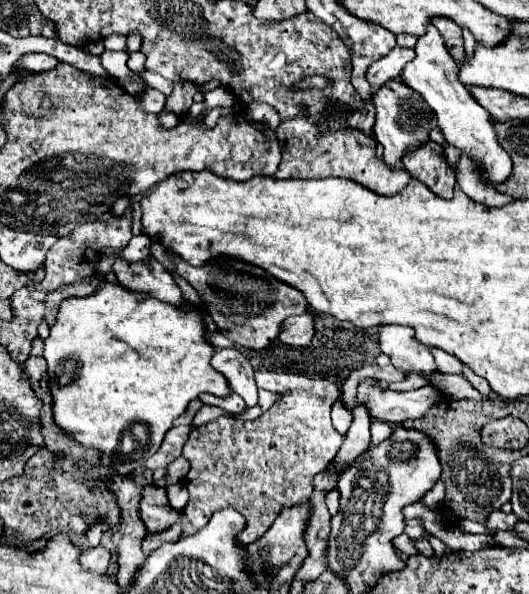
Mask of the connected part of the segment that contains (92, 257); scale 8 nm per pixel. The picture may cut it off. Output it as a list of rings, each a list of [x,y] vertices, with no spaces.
[[[130,210],[124,212],[124,216],[116,218],[112,216],[112,212],[106,212],[102,218],[90,222],[90,224],[82,224],[78,228],[74,228],[74,232],[66,238],[60,238],[46,254],[46,278],[40,284],[30,284],[28,290],[30,292],[54,292],[56,288],[64,286],[64,284],[72,284],[84,278],[94,278],[94,266],[98,262],[98,250],[100,248],[124,248],[126,242],[130,242],[132,238],[132,220],[130,220]]]

